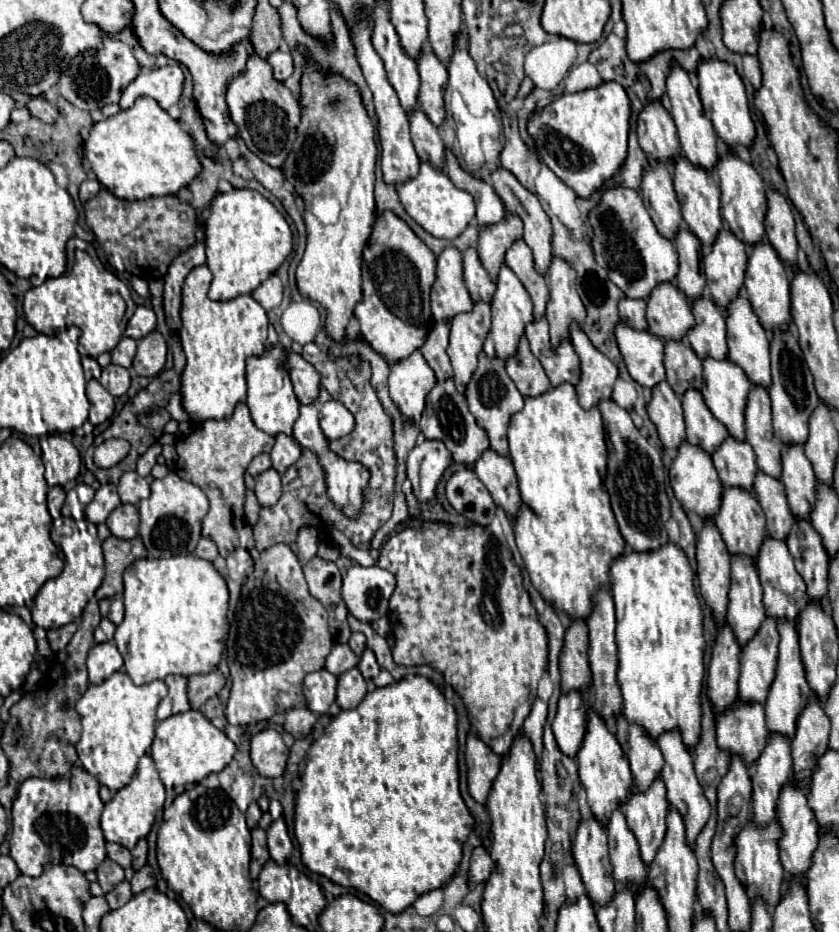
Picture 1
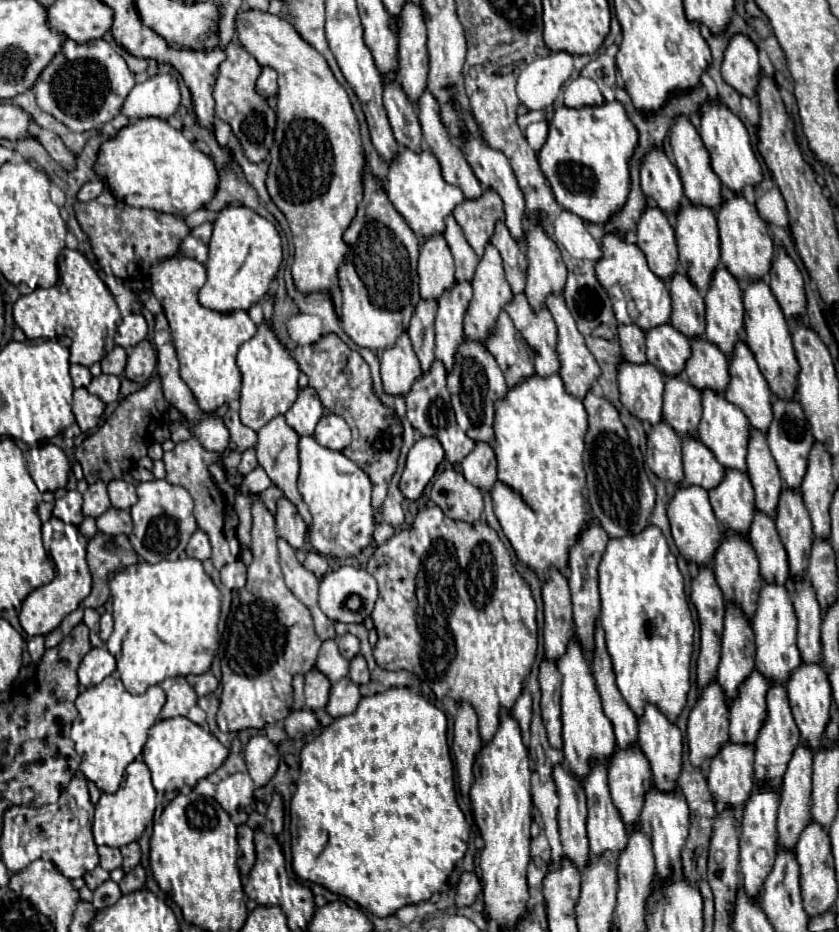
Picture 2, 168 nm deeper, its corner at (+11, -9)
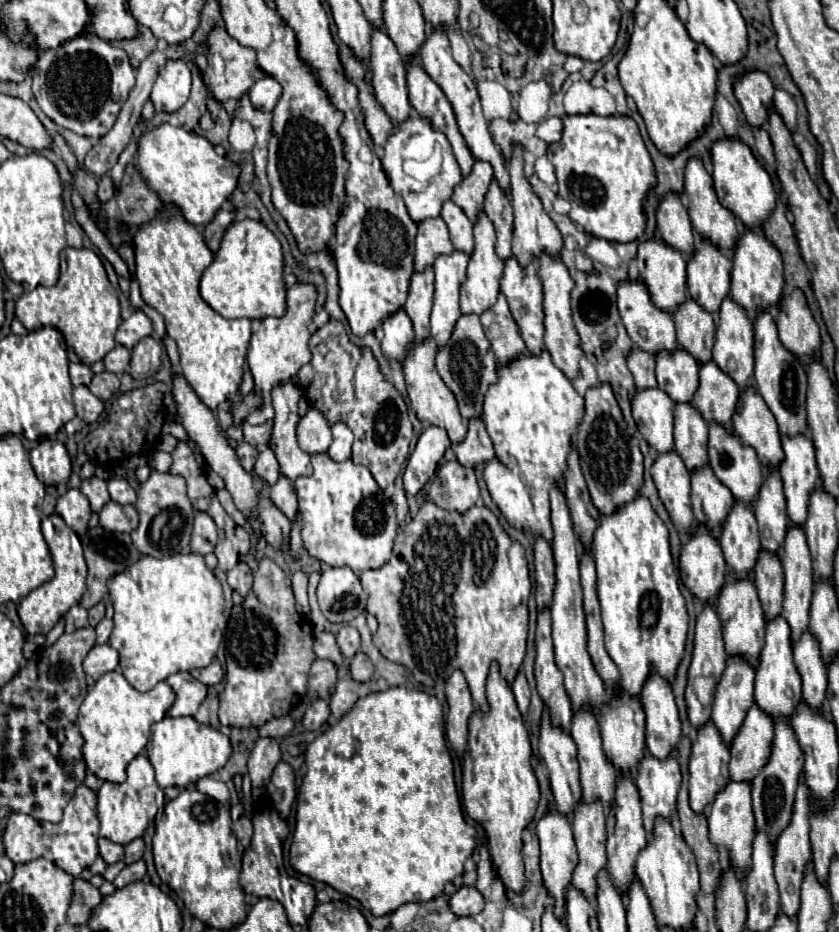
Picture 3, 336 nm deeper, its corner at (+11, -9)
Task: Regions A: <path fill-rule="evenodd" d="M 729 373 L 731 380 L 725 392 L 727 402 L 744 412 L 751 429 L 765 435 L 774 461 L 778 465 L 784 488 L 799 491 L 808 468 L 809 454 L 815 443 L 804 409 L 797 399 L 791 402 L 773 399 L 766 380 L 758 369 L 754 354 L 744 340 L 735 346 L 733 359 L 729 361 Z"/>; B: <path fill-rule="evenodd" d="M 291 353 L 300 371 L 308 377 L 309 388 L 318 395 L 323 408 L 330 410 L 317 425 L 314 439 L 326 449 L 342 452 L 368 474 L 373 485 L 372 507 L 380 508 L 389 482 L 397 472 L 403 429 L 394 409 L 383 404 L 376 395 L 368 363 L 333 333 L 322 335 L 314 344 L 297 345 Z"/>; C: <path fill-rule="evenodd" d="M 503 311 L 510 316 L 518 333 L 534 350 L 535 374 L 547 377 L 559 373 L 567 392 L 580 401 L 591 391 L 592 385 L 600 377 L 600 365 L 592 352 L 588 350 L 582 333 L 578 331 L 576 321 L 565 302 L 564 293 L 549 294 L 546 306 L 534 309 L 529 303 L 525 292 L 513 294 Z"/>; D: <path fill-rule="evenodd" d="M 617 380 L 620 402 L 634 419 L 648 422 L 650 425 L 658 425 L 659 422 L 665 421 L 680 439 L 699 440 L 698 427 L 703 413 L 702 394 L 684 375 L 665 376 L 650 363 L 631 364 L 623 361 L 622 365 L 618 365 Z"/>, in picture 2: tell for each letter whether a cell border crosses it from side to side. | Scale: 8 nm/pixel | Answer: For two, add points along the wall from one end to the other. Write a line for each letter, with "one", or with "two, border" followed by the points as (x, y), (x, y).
A: two, border (773, 399), (771, 403), (772, 419), (765, 435)
B: two, border (330, 413), (333, 412), (340, 415), (348, 424), (351, 432), (350, 442), (342, 452)
C: two, border (546, 305), (556, 327), (555, 354), (557, 356), (559, 372)
D: two, border (663, 375), (662, 398), (663, 420)

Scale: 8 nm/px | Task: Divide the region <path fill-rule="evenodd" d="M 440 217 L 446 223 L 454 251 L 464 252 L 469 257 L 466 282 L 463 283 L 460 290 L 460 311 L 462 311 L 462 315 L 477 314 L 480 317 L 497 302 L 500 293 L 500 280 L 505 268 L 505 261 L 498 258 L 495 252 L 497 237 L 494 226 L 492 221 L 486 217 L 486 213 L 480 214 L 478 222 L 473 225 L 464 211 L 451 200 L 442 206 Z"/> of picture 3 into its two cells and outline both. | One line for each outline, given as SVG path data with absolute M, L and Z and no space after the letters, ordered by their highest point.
M448 200L442 206L440 217L446 223L454 251L461 251L468 257L471 256L471 251L475 247L473 224L466 217L464 211Z
M486 213L478 216L478 222L473 225L473 236L475 247L471 251L469 263L467 263L467 278L460 290L459 307L462 315L477 314L480 317L482 313L489 310L497 302L505 261L502 261L496 255L496 232L492 221L486 217Z

